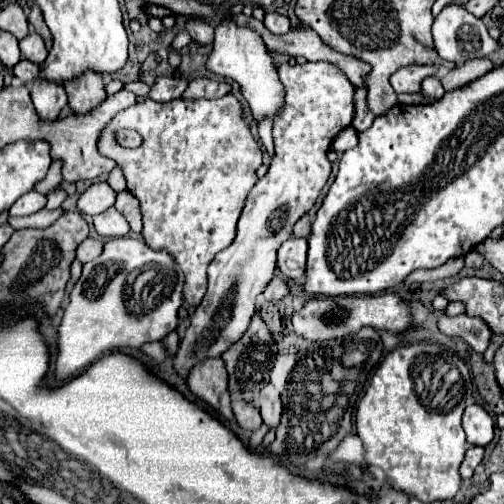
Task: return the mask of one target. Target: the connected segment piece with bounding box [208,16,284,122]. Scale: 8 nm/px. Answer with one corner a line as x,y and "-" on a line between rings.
224,16
216,26
216,38
214,38
212,54
208,58
208,70
212,70
222,78
232,78
240,84
242,96
250,104
256,122
260,122
264,116
274,118
284,104
282,84
278,80
276,66
272,64
272,58
260,34
248,26
238,26
230,16

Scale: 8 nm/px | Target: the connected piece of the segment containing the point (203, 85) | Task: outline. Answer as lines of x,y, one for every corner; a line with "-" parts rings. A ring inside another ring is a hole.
196,78
188,82
188,88
184,90
182,98
222,98
226,96
226,86
230,92
230,84
226,82
218,82
218,80
210,80
210,78

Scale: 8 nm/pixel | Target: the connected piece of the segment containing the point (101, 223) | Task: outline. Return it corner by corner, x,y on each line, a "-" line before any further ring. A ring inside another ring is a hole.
112,206
110,210
94,216
94,228
100,236
114,238
114,236
126,236
130,232
130,226
126,218

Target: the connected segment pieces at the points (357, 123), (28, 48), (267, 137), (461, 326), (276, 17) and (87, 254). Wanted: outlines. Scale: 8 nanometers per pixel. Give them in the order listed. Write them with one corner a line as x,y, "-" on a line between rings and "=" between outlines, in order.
358,88
358,90
356,90
356,114
354,114
352,126
354,126
358,132
364,132
364,130
372,124
374,118
376,118
376,116
370,112
368,102
366,102
366,92
364,92
364,88
=
32,32
20,40
20,50
22,50
24,58
28,58
30,62
36,62
36,64
44,64
46,56
48,56
48,50
44,48
42,38
36,32
=
264,118
258,126
258,134
260,134
260,140
264,144
264,148
274,154
274,144
272,144
272,120
270,118
=
466,314
454,316
454,318
442,316
438,320
438,328
448,336
458,336
466,340
480,354
488,348
488,342
492,336
492,330
490,326
486,326
486,322
482,322
480,318
470,318
=
270,12
264,16
264,26
274,34
286,34
290,30
288,16
282,16
278,12
=
86,238
86,240
78,246
78,256
76,256
76,258
78,258
82,264
86,264
86,262
98,258
98,254
102,254
102,246
104,246
102,240

